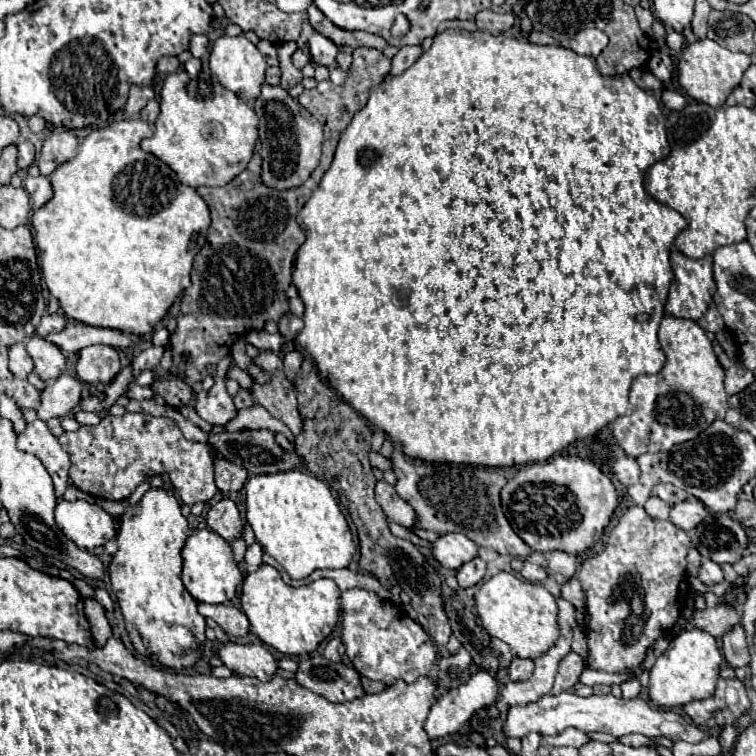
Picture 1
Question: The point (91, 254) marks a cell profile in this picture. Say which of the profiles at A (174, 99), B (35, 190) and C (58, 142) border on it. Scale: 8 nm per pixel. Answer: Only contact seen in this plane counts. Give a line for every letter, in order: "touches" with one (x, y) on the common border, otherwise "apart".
A: touches (163, 161)
B: touches (49, 199)
C: touches (60, 164)

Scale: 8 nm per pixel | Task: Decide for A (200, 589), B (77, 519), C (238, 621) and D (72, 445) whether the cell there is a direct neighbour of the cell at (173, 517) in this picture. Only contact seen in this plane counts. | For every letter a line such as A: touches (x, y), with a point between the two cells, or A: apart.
A: touches (181, 571)
B: touches (116, 529)
C: touches (199, 611)
D: touches (176, 495)

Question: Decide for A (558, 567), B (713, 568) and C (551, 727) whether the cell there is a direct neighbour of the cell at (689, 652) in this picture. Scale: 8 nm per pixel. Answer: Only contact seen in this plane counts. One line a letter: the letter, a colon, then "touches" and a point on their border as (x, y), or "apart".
A: apart
B: apart
C: touches (661, 707)

